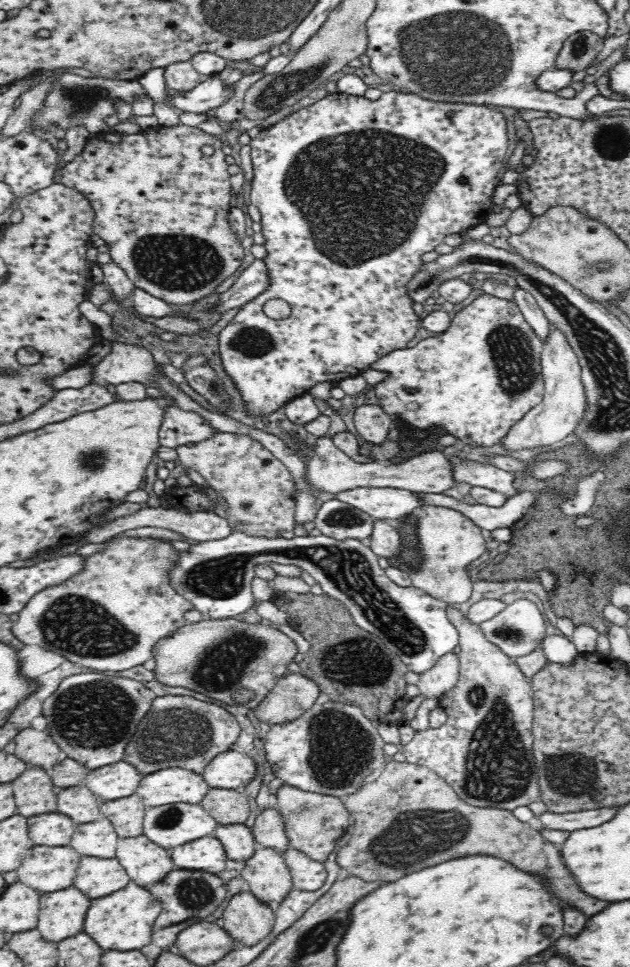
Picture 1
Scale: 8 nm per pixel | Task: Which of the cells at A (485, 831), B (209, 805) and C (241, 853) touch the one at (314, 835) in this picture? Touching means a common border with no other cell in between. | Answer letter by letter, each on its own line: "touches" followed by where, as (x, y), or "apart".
A: touches (348, 811)
B: apart
C: apart

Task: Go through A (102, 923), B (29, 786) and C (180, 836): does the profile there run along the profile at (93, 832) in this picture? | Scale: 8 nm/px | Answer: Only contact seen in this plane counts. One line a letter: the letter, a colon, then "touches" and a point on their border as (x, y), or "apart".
A: apart
B: apart
C: apart

